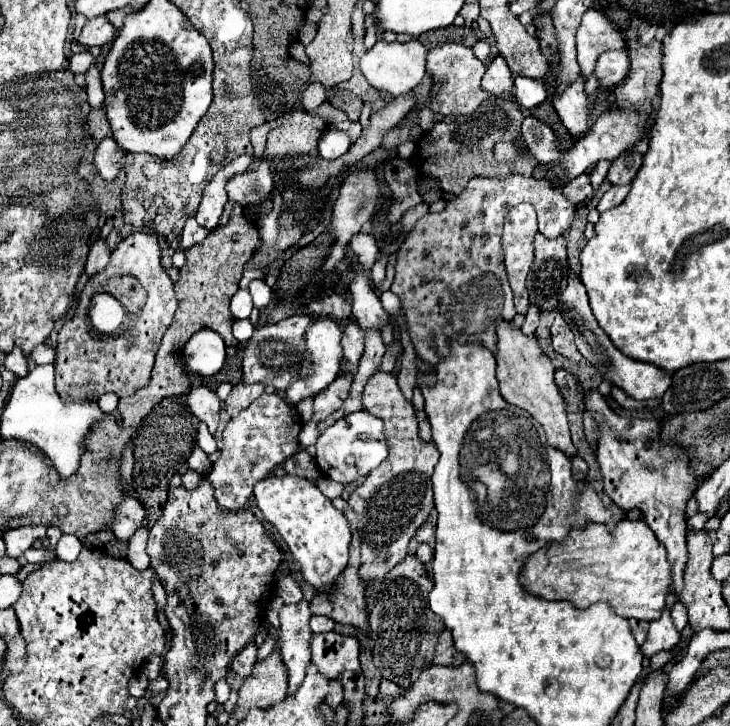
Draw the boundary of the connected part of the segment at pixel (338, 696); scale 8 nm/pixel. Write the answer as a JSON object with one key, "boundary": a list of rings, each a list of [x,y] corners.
{"boundary":[[[330,682],[330,694],[326,696],[326,700],[324,700],[332,710],[342,702],[342,686],[338,684],[338,682]]]}

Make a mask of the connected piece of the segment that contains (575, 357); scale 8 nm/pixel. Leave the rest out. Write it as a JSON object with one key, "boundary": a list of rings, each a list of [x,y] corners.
{"boundary":[[[556,314],[554,318],[554,324],[550,328],[550,334],[552,334],[552,346],[558,354],[570,358],[572,362],[580,362],[582,360],[582,354],[578,352],[578,348],[574,346],[574,334],[572,334],[572,328],[570,324],[564,320],[562,314]]]}

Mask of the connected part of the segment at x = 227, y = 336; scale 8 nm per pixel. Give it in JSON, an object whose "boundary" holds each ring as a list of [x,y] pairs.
{"boundary":[[[236,206],[230,214],[230,220],[226,226],[218,226],[210,232],[210,236],[184,250],[186,264],[180,268],[180,280],[176,282],[176,298],[178,298],[178,310],[174,316],[172,326],[166,330],[160,350],[156,354],[152,378],[146,386],[146,392],[156,392],[156,400],[162,400],[172,394],[186,394],[190,390],[188,374],[184,372],[184,366],[180,364],[184,342],[198,332],[200,328],[212,328],[216,330],[226,346],[236,346],[238,340],[232,336],[232,324],[234,316],[230,312],[230,298],[238,290],[238,282],[242,278],[244,264],[250,260],[258,246],[258,230],[256,226],[244,216],[242,206]]]}

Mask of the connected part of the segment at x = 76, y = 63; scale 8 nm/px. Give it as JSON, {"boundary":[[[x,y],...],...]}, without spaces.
{"boundary":[[[82,52],[82,54],[74,54],[70,58],[70,70],[74,74],[86,74],[90,68],[94,66],[94,56],[90,52]]]}

